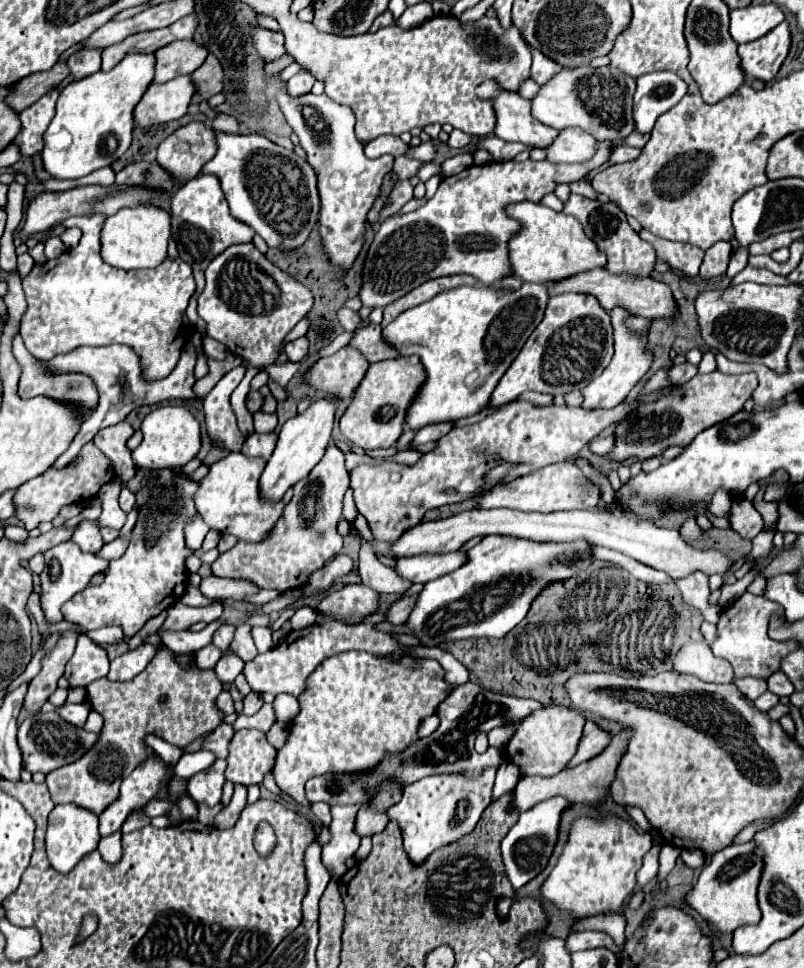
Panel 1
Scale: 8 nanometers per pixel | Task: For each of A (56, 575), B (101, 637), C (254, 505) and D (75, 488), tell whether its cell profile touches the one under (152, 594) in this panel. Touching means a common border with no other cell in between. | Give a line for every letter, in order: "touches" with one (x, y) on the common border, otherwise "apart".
A: touches (70, 600)
B: touches (109, 625)
C: touches (194, 498)
D: apart

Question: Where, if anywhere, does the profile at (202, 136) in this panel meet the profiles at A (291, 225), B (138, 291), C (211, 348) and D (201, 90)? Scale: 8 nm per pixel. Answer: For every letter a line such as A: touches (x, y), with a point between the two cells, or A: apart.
A: touches (212, 154)
B: apart
C: touches (189, 179)
D: apart

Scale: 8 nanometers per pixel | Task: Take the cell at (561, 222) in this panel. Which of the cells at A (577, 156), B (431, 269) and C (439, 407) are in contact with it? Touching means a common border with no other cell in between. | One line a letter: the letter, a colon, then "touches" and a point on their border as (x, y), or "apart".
A: apart
B: touches (518, 228)
C: touches (534, 282)

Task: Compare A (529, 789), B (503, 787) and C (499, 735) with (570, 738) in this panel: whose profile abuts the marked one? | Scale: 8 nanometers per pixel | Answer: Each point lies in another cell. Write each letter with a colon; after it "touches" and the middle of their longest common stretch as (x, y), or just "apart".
A: touches (542, 776)
B: touches (514, 765)
C: touches (509, 738)

